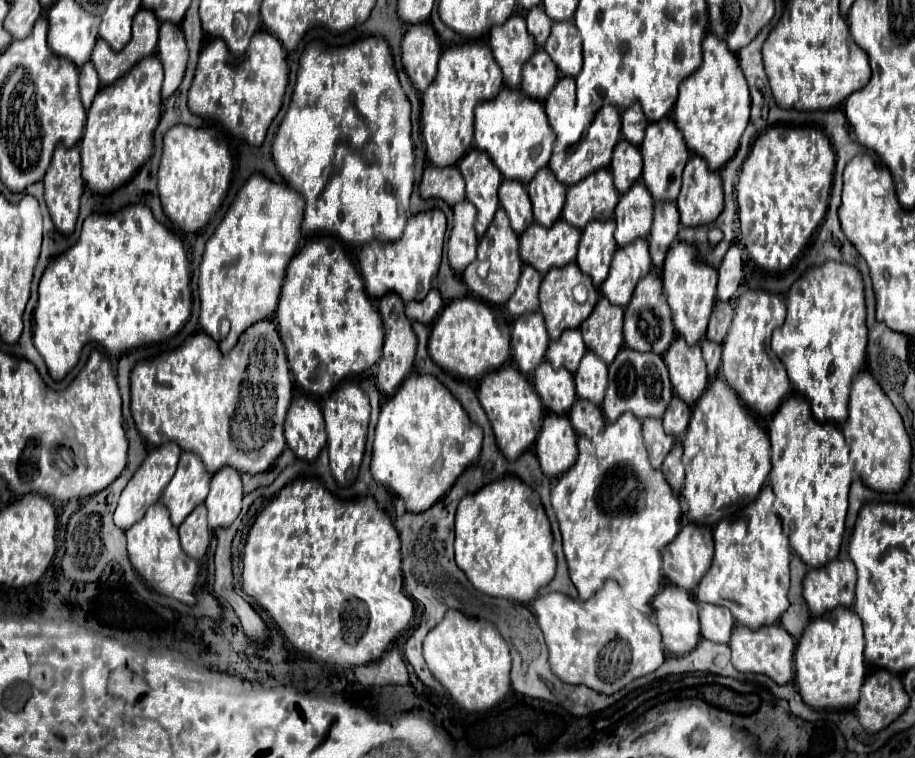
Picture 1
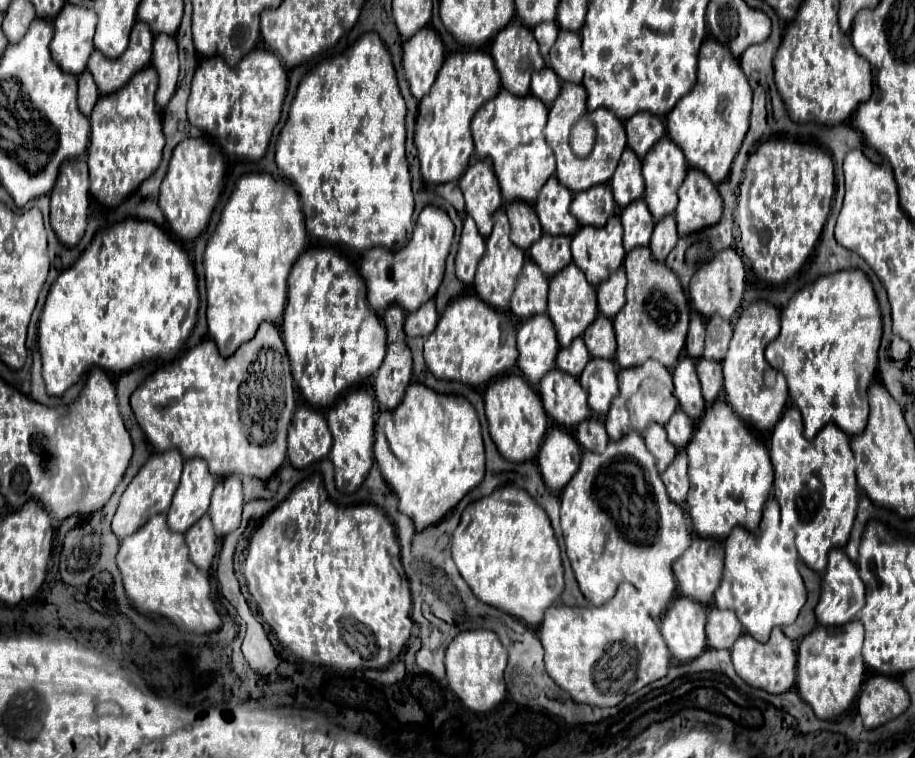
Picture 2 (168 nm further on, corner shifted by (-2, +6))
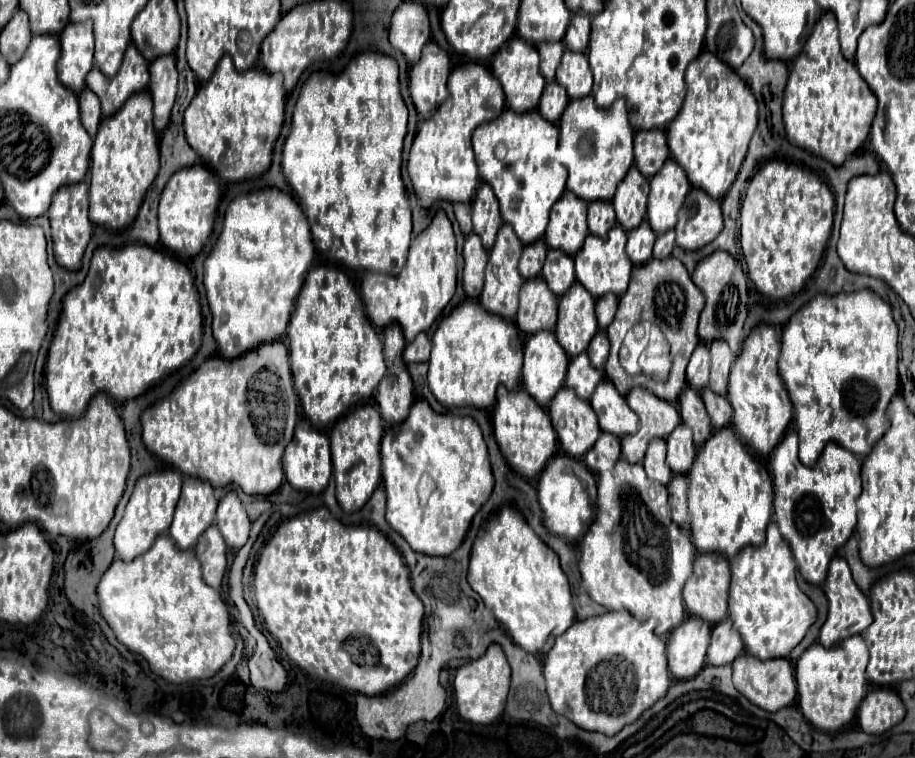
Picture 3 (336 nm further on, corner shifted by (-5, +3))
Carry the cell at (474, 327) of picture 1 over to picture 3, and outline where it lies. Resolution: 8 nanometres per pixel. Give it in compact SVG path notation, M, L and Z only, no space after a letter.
M478 301L460 303L432 335L432 355L428 361L428 387L442 405L492 409L496 391L504 385L514 391L520 385L524 335L520 329L498 315L480 307Z

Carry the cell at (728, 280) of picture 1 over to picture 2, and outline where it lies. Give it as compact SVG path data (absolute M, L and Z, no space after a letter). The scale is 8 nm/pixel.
M727 248L725 252L715 254L711 262L699 266L697 274L691 280L689 296L691 296L693 308L697 312L701 312L705 318L709 318L713 314L719 314L721 318L731 320L733 314L741 306L743 290L745 290L745 264L743 264L741 256L733 248Z

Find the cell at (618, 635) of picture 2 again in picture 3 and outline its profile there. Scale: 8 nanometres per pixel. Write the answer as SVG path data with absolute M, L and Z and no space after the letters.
M608 611L600 617L586 621L574 621L574 625L562 633L544 661L546 693L554 713L564 715L568 721L586 731L600 731L604 735L616 735L626 725L634 723L646 709L664 699L670 687L670 673L666 663L666 643L654 635L654 624L636 623L626 611Z

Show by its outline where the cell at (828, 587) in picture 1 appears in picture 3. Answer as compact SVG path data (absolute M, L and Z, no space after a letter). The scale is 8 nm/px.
M834 557L828 569L828 579L824 583L824 593L828 597L828 619L820 629L818 643L824 647L832 647L838 641L844 641L852 635L860 635L870 623L872 623L872 613L870 613L870 601L868 597L858 589L856 581L852 579L852 571L848 563L842 557Z

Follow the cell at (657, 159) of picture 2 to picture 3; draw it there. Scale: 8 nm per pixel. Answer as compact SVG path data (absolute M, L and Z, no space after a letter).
M668 159L660 173L650 179L650 195L648 195L648 213L646 219L656 233L664 233L674 229L676 213L682 207L686 195L690 191L690 183L680 169L678 163Z

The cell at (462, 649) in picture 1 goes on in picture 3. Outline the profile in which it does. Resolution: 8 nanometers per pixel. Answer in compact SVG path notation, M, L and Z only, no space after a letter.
M490 645L488 651L466 665L462 665L456 671L454 677L454 691L456 691L456 707L458 715L470 723L488 725L498 719L498 715L506 707L506 695L510 687L510 665L504 657L504 651L500 645Z

